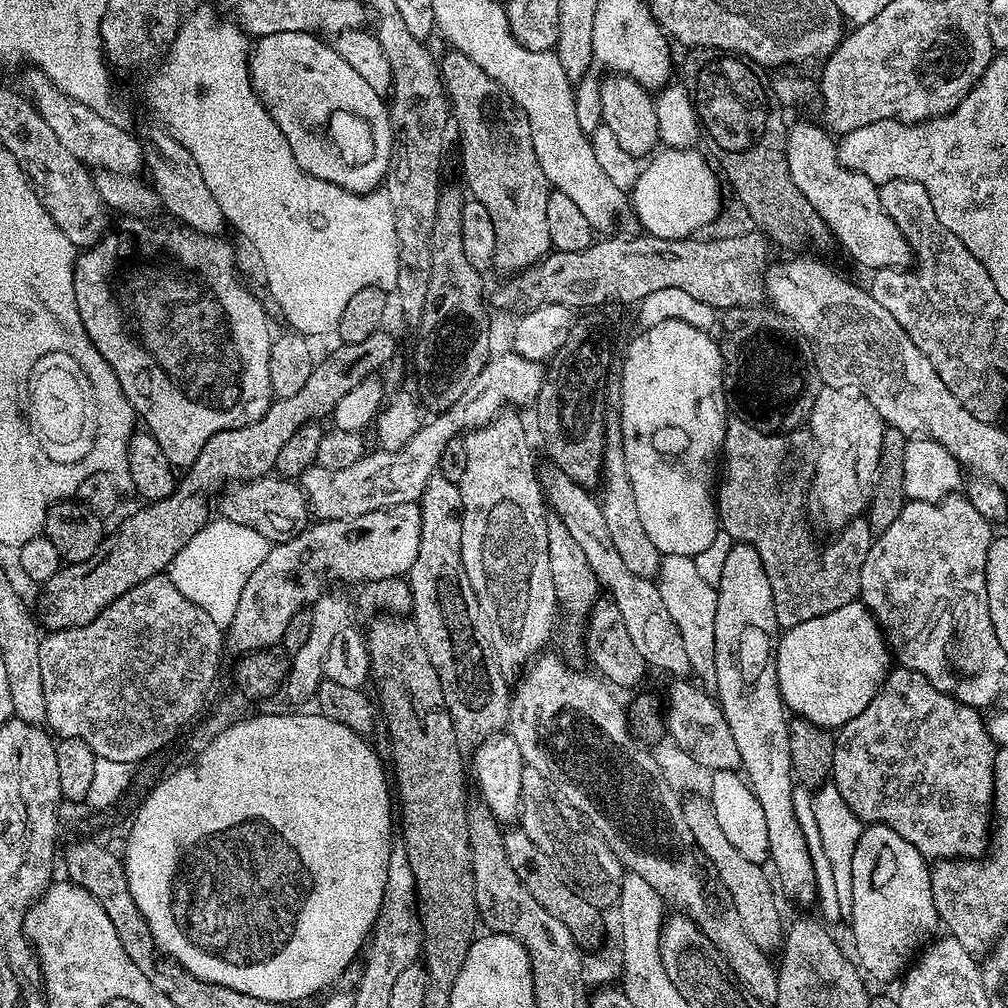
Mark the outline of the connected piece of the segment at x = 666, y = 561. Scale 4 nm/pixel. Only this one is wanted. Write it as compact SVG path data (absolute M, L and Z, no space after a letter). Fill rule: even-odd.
M667 553L661 557L656 575L656 585L662 594L666 610L678 626L678 632L685 645L686 658L689 659L691 675L699 687L708 695L717 690L717 663L714 659L714 617L717 614L716 588L697 573L693 557Z

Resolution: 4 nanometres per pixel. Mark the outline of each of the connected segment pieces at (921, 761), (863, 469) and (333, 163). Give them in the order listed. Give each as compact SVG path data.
M903 666L893 667L885 676L880 689L874 694L870 706L866 706L866 710L862 710L858 718L850 718L850 722L846 722L835 733L836 745L834 746L831 783L835 785L838 794L842 796L854 815L865 825L885 824L886 827L892 827L902 838L910 842L911 846L916 847L928 862L983 857L989 851L990 833L994 828L994 797L996 795L994 770L998 745L988 732L985 717L980 716L983 716L981 709L972 708L971 705L940 692L922 674Z
M821 387L819 391L815 393L812 411L806 421L816 439L816 472L814 468L810 488L814 496L816 492L825 522L833 530L839 530L851 521L848 520L851 516L863 517L867 513L876 485L886 425L865 396L855 396L840 388Z
M283 32L261 36L251 45L248 73L252 89L262 106L274 118L278 130L286 134L290 150L302 166L314 178L322 178L334 186L342 186L347 192L375 192L385 183L391 166L392 123L388 117L389 105L385 97L374 94L374 89L336 53L331 43L310 32Z

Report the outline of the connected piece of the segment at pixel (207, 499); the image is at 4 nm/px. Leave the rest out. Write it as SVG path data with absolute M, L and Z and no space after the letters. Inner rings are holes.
M381 330L370 334L370 338L363 340L361 344L346 344L341 343L340 348L336 348L324 361L322 359L315 365L313 372L310 374L310 378L306 381L306 386L302 387L302 390L295 394L293 397L282 397L280 399L273 399L271 406L266 410L266 414L261 420L255 420L250 422L246 426L238 426L234 430L222 430L218 434L214 434L214 438L210 438L210 442L206 442L206 446L202 446L202 450L198 454L198 458L193 462L191 468L187 469L183 473L182 479L177 483L175 492L171 492L165 500L153 500L145 503L144 508L140 508L137 512L132 512L124 520L124 525L121 526L117 532L109 531L105 535L104 540L100 543L100 548L94 553L92 559L82 562L81 564L68 564L67 566L61 567L60 571L54 574L54 578L50 578L48 583L43 585L42 592L44 592L44 620L42 616L42 624L45 629L48 630L59 630L61 628L77 628L83 624L89 624L94 618L98 618L98 614L102 614L102 610L106 610L111 606L115 600L125 599L131 593L134 586L138 586L142 582L146 582L150 578L167 573L172 566L172 559L176 557L182 550L182 546L186 546L186 542L190 542L194 538L194 534L198 534L202 531L207 524L210 523L210 516L208 516L208 507L213 507L214 501L225 491L226 486L231 486L237 482L243 482L245 480L256 480L259 476L267 476L275 469L276 463L278 462L278 453L282 450L282 446L286 446L286 442L294 435L294 430L298 430L298 426L303 424L310 424L319 421L320 416L331 417L335 413L338 402L342 402L342 398L346 398L346 394L350 394L350 390L354 390L354 386L358 386L358 382L362 382L367 376L377 375L387 364L393 360L397 355L396 352L396 340L391 336L387 330Z

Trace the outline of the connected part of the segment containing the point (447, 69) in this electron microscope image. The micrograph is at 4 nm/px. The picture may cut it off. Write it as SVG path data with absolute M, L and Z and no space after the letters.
M448 50L444 60L439 61L440 79L444 81L447 99L450 101L450 116L454 128L460 131L460 164L464 167L464 180L468 183L471 199L482 202L490 210L496 235L495 267L519 270L529 268L544 259L552 248L550 231L546 222L547 198L550 185L538 158L534 154L534 142L530 138L530 122L524 111L506 94L506 90L494 78L490 78L466 54Z

